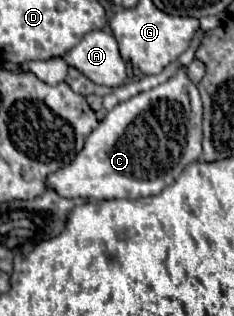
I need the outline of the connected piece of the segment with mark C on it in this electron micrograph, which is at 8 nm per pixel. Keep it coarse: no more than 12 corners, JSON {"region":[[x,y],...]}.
{"region":[[186,68],[106,112],[44,184],[70,200],[162,192],[202,158]]}

